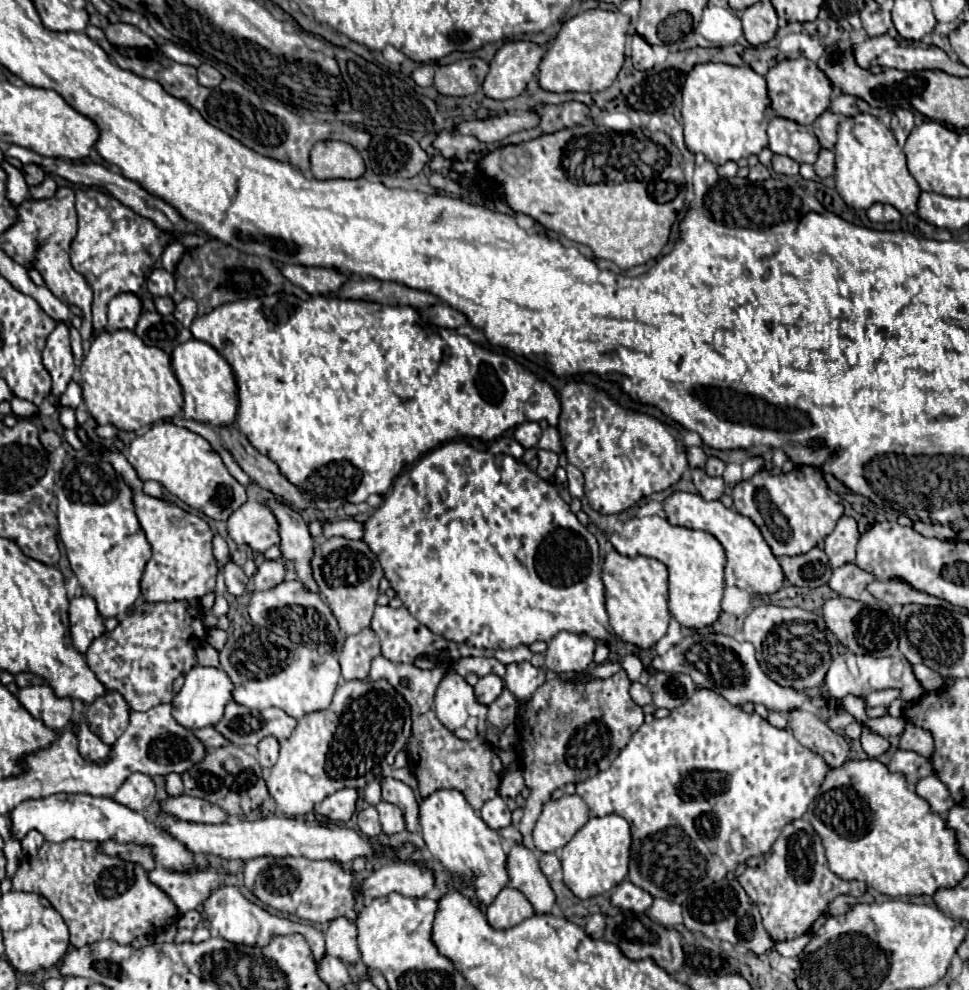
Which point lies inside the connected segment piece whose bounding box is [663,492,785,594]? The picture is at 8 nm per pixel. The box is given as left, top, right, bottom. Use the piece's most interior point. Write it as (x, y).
(751, 566)

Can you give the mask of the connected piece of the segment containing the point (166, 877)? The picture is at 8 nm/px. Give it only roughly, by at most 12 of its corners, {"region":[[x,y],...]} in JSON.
{"region":[[147,872],[175,904],[177,912],[201,906],[225,874],[197,872]]}

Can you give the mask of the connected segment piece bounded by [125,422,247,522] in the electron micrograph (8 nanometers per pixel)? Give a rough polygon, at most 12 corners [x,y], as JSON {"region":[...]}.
{"region":[[171,422],[125,450],[159,482],[225,522],[247,500],[211,444]]}

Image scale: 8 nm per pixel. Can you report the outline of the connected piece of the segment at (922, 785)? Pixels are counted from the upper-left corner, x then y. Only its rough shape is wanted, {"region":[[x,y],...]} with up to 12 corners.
{"region":[[935,774],[919,780],[917,794],[943,816],[953,798]]}

